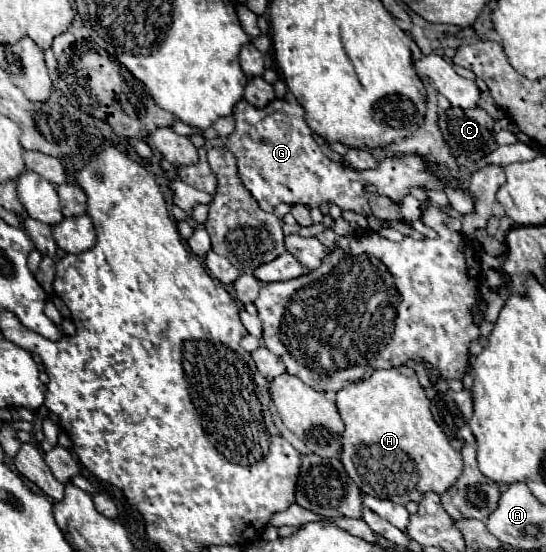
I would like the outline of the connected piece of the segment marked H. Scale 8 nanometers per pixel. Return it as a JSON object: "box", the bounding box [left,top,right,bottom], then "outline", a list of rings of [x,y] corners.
{"box":[337,366,461,504],"outline":[[[409,366],[375,370],[369,378],[341,388],[337,392],[337,410],[345,422],[345,432],[341,436],[343,449],[340,460],[343,460],[349,478],[359,484],[363,494],[385,498],[397,504],[407,504],[409,500],[419,502],[425,492],[443,494],[461,476],[461,454],[451,448],[447,436],[435,424],[429,410],[429,398],[425,396],[417,374]]]}

